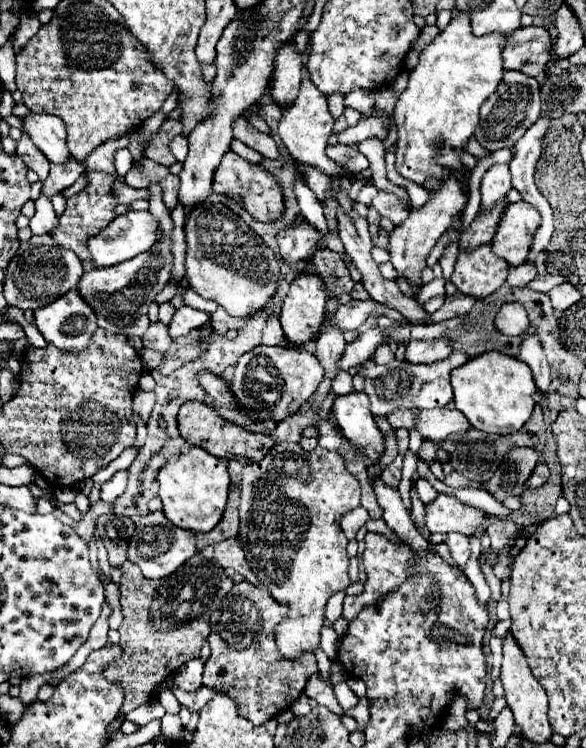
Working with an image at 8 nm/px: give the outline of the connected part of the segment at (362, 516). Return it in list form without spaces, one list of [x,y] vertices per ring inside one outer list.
[[[358,506],[358,508],[354,508],[352,512],[348,512],[348,514],[342,516],[340,528],[342,528],[342,532],[346,534],[348,540],[354,540],[356,532],[366,524],[366,520],[368,520],[368,512],[366,512],[362,506]]]

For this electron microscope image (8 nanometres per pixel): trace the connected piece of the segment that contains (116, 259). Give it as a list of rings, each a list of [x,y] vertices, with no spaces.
[[[132,210],[132,212],[124,214],[124,216],[116,216],[104,230],[100,230],[98,236],[94,236],[88,242],[88,248],[90,248],[94,264],[98,268],[104,268],[104,266],[120,264],[124,260],[130,260],[130,258],[150,250],[162,238],[164,238],[164,234],[160,232],[160,224],[158,224],[158,220],[152,214],[148,214],[148,212],[134,212]]]

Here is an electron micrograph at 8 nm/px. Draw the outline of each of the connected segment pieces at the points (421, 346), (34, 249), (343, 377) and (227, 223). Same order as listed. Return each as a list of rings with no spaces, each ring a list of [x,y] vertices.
[[[440,338],[438,342],[422,342],[422,340],[412,340],[406,346],[406,362],[412,364],[432,364],[442,358],[448,358],[452,352],[452,346],[446,342],[446,338]]]
[[[32,236],[32,240],[20,244],[14,262],[10,262],[6,268],[4,296],[8,306],[16,306],[20,310],[38,310],[76,288],[82,272],[84,268],[76,254],[58,246],[50,236]]]
[[[338,372],[338,376],[334,378],[334,384],[332,384],[332,392],[336,396],[346,396],[354,390],[352,386],[352,376],[348,372]]]
[[[204,202],[186,222],[186,280],[194,292],[214,300],[230,316],[246,318],[266,310],[276,296],[280,280],[278,256],[262,238],[224,204]]]

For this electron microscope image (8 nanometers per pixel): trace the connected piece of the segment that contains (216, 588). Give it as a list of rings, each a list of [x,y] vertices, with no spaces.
[[[194,554],[174,574],[162,580],[148,580],[130,560],[122,564],[120,606],[124,622],[120,626],[122,658],[104,668],[104,678],[124,688],[124,704],[120,714],[128,714],[140,704],[154,698],[154,686],[178,670],[192,658],[200,656],[200,646],[210,634],[210,614],[220,606],[234,586],[232,578],[220,566]]]

